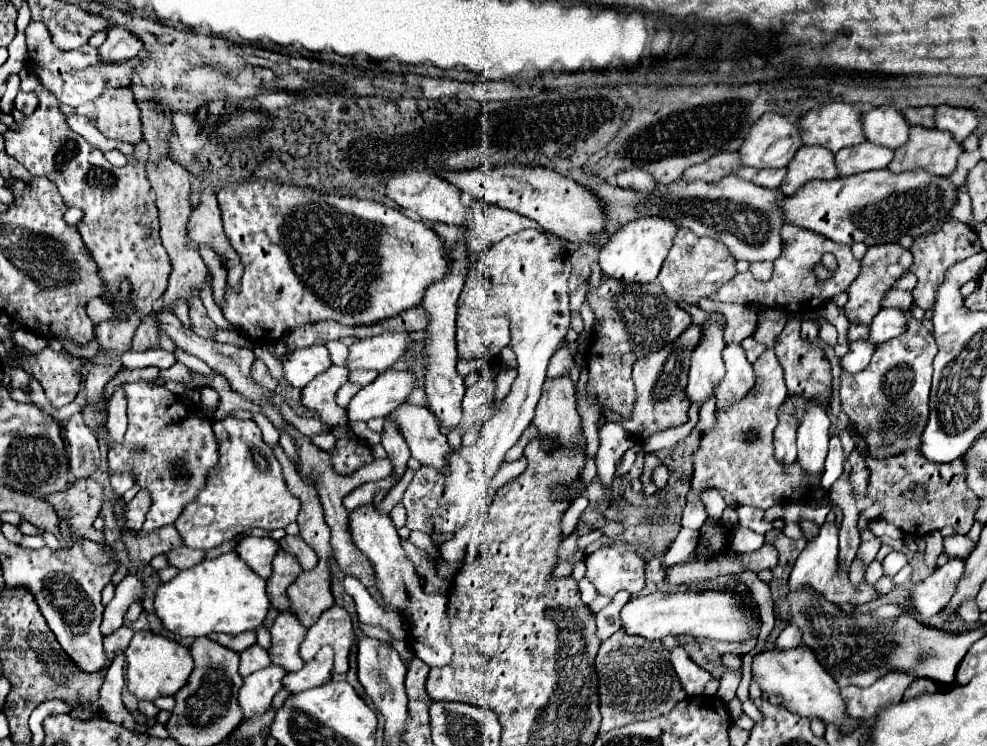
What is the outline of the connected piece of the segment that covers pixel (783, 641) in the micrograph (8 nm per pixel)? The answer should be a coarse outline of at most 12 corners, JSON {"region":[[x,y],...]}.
{"region":[[785,627],[775,647],[793,649],[801,643],[797,627]]}

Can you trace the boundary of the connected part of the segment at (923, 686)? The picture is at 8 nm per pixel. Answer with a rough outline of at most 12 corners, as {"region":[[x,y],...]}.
{"region":[[915,679],[907,687],[903,699],[923,693],[935,693],[937,683]]}

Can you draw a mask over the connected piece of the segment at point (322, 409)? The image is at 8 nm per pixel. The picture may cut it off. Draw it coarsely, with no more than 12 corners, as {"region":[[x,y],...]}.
{"region":[[331,365],[301,395],[331,427],[347,425],[337,391],[347,383],[347,369]]}

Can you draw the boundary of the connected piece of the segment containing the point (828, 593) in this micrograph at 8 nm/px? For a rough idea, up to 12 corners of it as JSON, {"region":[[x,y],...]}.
{"region":[[825,521],[795,561],[789,587],[809,585],[827,601],[879,599],[853,585],[839,563],[839,525]]}

